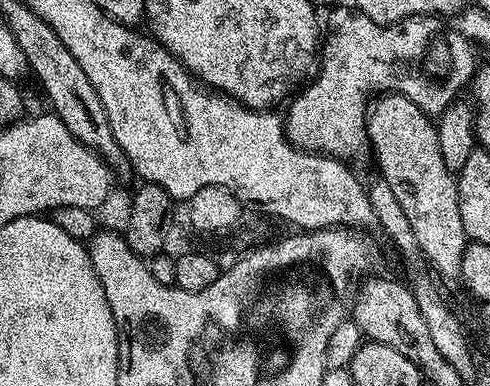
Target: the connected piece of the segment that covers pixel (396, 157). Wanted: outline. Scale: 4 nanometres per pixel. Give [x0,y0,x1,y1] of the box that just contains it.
[364,93,468,279]

